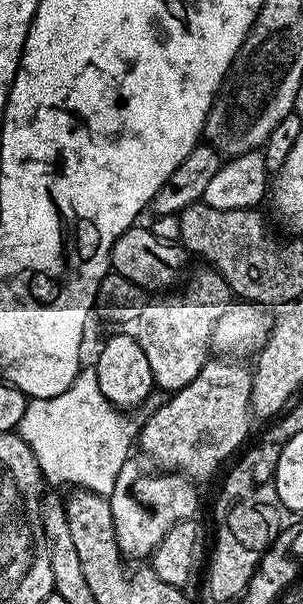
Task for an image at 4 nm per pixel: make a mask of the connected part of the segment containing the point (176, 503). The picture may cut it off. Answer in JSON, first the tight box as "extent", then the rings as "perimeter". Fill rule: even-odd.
{"extent":[107,458,200,558],"perimeter":[[[129,458],[122,470],[118,470],[118,482],[114,482],[114,490],[107,497],[114,518],[114,534],[118,538],[121,553],[128,558],[151,557],[168,531],[181,521],[191,521],[200,508],[200,500],[196,497],[197,485],[187,476],[151,471],[143,472],[135,464],[135,459]]]}

